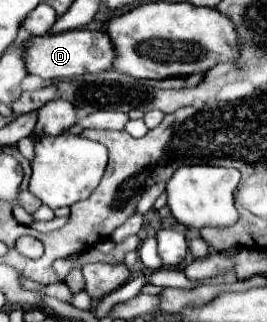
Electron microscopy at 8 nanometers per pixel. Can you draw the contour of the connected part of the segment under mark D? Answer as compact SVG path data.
M68 30L58 34L44 34L44 36L30 36L22 42L22 60L28 74L40 76L44 80L54 78L72 78L86 72L104 72L110 70L114 58L114 48L110 38L104 32L92 30Z

